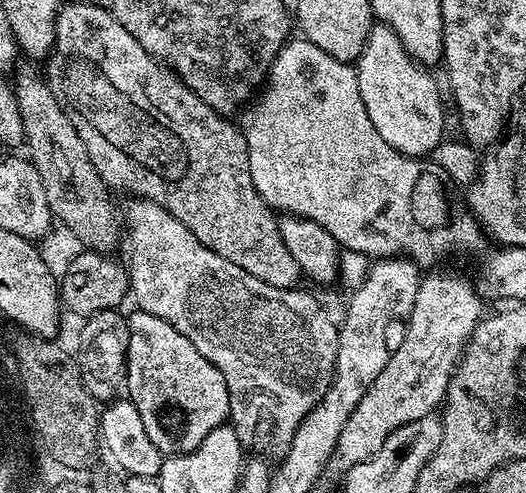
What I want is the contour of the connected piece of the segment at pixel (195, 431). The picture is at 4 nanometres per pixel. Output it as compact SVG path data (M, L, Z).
M137 309L131 311L126 320L130 334L126 350L125 390L128 397L136 405L136 409L140 409L140 421L144 421L144 430L163 457L192 453L200 445L200 441L204 441L204 437L212 433L212 429L227 422L230 413L228 385L220 369L216 369L212 361L205 359L200 349L196 349L196 345L192 345L192 341L184 337L184 333L172 329L168 321L152 313Z

